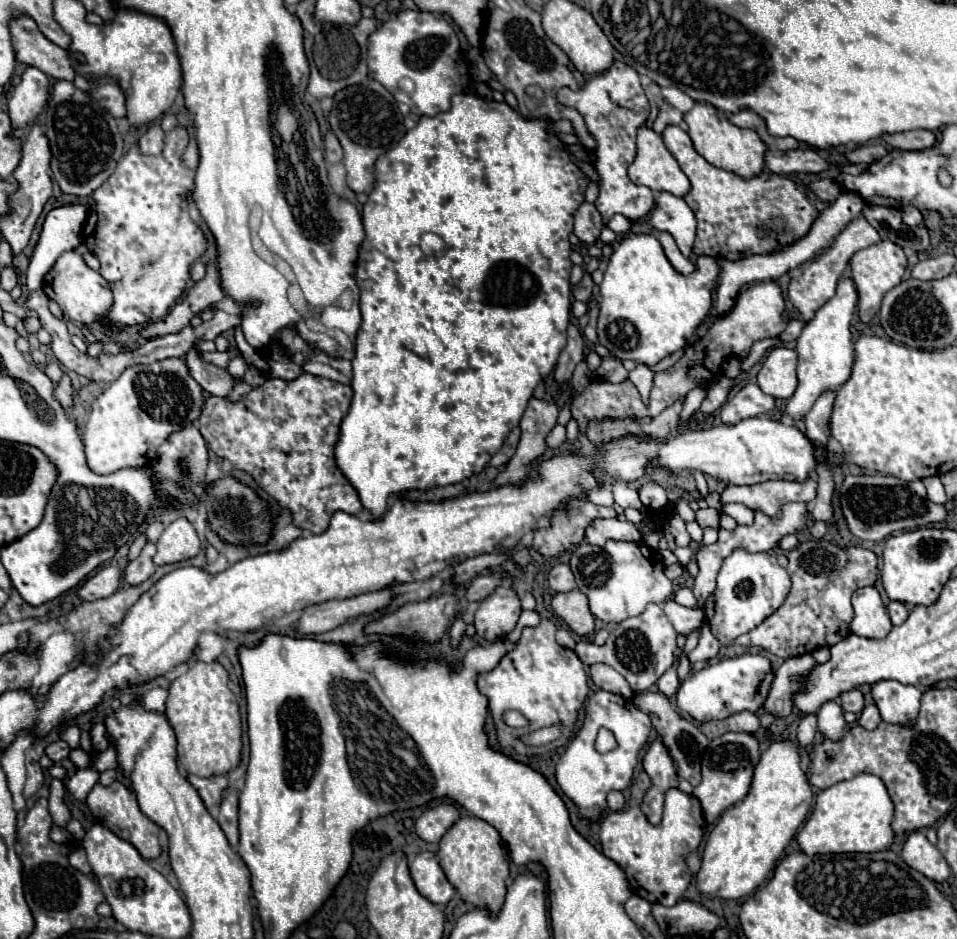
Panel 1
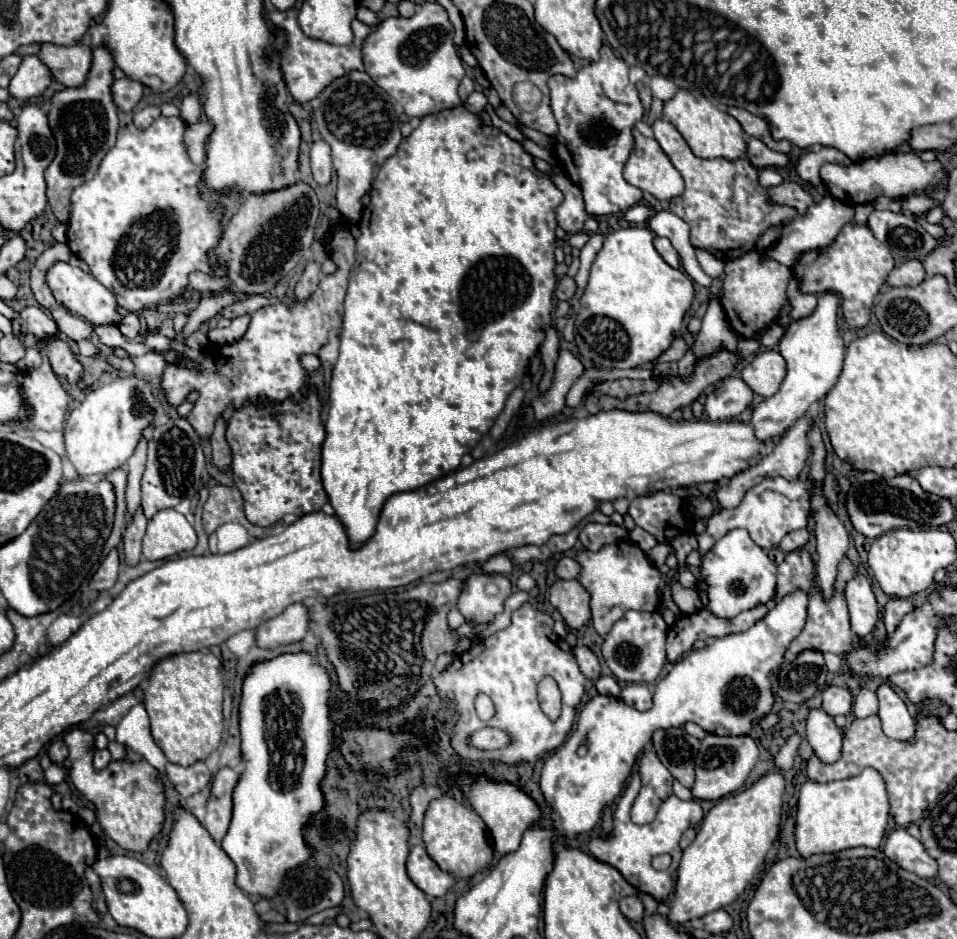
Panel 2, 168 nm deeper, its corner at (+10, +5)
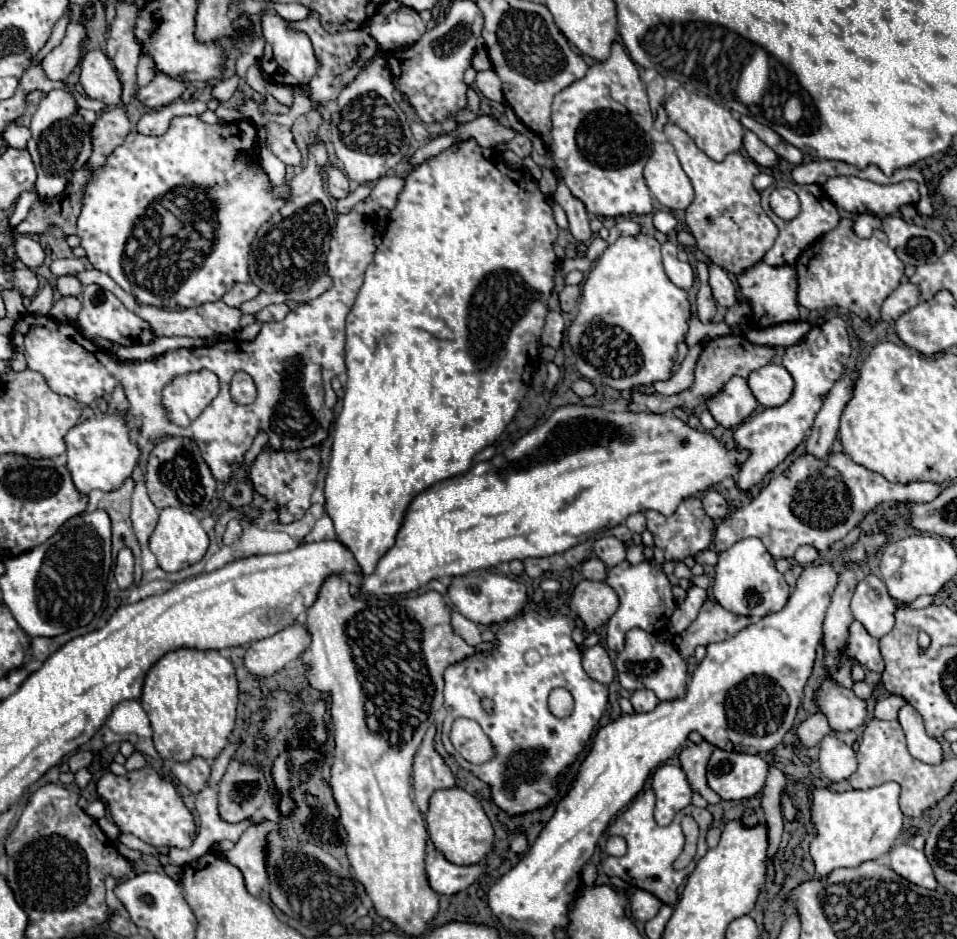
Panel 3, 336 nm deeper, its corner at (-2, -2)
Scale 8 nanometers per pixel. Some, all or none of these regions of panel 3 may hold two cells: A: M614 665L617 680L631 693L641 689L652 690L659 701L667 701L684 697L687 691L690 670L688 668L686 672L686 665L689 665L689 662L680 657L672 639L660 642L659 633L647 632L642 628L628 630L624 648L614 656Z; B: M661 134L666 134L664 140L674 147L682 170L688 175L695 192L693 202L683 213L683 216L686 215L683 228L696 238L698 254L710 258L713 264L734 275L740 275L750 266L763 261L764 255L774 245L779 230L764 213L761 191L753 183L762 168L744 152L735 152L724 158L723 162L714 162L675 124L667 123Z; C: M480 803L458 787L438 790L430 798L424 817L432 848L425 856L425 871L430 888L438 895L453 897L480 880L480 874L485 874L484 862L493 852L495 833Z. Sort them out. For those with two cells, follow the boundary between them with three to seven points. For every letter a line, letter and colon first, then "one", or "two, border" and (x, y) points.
A: one
B: one
C: two, border (432, 848), (436, 848), (449, 861), (458, 865), (483, 863)

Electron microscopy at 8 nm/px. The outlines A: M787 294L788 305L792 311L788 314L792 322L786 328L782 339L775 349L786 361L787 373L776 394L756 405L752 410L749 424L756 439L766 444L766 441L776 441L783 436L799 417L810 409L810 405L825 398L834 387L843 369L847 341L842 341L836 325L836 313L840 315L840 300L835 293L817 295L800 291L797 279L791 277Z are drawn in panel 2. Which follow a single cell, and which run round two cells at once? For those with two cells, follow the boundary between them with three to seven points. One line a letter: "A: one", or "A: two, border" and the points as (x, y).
A: two, border (818, 297), (815, 309), (812, 312), (793, 320)

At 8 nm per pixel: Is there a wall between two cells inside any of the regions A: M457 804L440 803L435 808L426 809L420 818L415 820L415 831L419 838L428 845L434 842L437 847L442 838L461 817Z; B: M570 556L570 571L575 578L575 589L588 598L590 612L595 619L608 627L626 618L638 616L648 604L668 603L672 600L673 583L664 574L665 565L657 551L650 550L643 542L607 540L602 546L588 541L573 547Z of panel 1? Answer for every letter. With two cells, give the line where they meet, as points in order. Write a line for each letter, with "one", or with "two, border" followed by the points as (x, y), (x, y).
A: one
B: one

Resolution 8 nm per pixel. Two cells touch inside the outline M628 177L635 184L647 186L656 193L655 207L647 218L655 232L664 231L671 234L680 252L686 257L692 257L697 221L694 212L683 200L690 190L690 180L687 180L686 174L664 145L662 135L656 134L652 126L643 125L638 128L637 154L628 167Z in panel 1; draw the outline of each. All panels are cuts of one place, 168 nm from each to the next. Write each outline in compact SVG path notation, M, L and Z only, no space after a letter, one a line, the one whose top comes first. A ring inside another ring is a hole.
M652 126L638 128L637 154L628 167L628 177L656 194L664 191L684 197L691 187L690 180L664 145L662 135L656 134Z
M664 191L657 193L655 207L647 220L655 232L664 231L671 234L684 256L693 256L697 221L683 197Z

